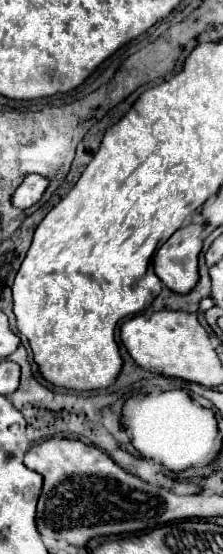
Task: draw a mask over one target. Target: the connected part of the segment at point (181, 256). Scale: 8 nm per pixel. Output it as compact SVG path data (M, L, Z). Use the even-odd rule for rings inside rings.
M202 220L178 228L154 254L154 270L174 292L186 294L198 282L198 254L206 238Z

